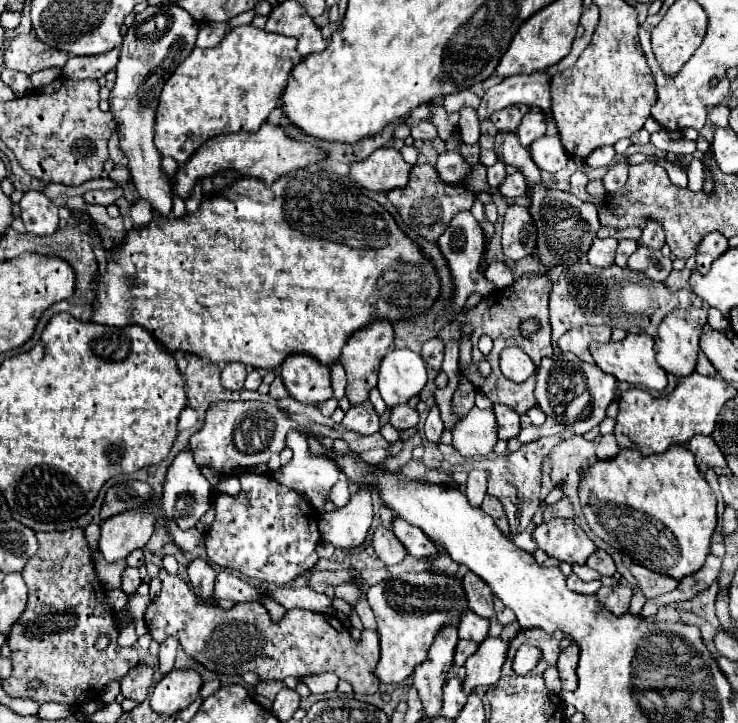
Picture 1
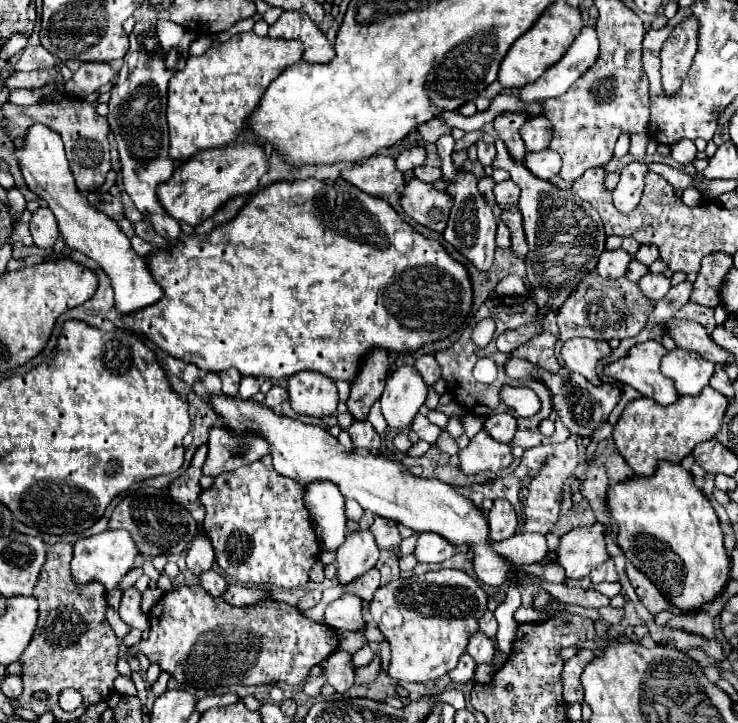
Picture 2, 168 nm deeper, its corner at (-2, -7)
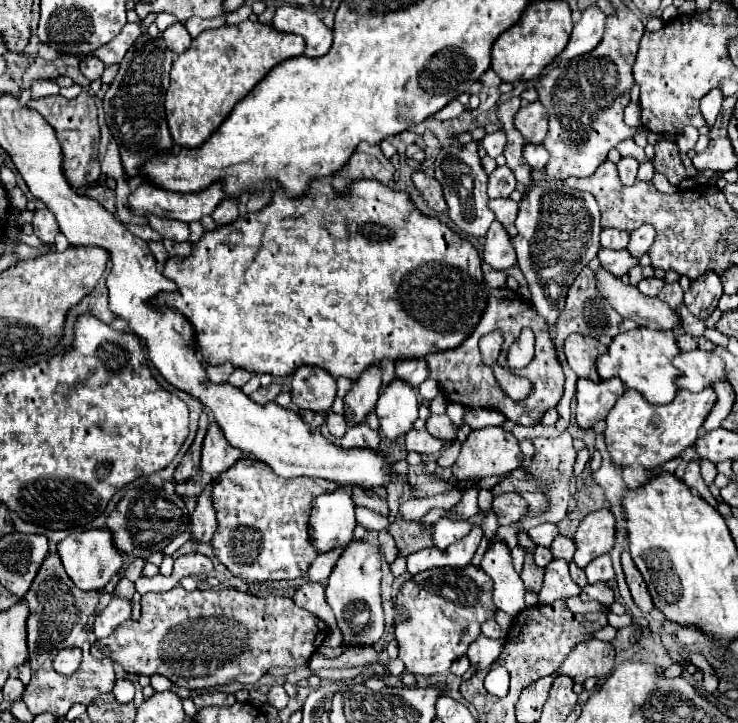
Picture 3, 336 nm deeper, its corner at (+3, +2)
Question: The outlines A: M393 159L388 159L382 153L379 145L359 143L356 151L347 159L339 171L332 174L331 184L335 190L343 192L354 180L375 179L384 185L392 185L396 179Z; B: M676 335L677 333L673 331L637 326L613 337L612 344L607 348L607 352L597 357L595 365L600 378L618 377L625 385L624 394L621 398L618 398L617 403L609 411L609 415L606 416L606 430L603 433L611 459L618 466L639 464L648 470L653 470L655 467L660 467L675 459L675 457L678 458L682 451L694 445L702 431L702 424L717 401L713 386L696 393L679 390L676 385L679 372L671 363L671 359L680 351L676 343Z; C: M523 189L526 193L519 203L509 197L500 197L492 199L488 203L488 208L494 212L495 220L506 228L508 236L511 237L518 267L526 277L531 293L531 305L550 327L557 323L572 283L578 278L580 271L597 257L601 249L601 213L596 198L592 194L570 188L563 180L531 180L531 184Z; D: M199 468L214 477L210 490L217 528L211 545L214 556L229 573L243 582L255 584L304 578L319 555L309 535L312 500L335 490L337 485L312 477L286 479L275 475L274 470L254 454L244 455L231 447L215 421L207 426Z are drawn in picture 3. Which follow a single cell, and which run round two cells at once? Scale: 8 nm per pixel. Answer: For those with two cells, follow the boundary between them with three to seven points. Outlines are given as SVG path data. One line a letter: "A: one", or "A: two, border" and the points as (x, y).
A: one
B: two, border (625, 388), (637, 390), (652, 403), (670, 402), (679, 390)
C: two, border (519, 203), (514, 220), (517, 234), (511, 238)
D: two, border (244, 455), (228, 469), (214, 477)

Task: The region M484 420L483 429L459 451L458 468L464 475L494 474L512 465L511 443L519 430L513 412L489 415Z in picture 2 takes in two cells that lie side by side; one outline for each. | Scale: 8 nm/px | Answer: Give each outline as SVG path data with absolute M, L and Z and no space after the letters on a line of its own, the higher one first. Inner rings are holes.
M513 412L498 413L485 417L483 429L492 440L510 445L518 431Z
M484 430L473 437L468 446L459 451L459 466L464 475L498 473L511 466L514 456L511 454L512 445L492 440Z

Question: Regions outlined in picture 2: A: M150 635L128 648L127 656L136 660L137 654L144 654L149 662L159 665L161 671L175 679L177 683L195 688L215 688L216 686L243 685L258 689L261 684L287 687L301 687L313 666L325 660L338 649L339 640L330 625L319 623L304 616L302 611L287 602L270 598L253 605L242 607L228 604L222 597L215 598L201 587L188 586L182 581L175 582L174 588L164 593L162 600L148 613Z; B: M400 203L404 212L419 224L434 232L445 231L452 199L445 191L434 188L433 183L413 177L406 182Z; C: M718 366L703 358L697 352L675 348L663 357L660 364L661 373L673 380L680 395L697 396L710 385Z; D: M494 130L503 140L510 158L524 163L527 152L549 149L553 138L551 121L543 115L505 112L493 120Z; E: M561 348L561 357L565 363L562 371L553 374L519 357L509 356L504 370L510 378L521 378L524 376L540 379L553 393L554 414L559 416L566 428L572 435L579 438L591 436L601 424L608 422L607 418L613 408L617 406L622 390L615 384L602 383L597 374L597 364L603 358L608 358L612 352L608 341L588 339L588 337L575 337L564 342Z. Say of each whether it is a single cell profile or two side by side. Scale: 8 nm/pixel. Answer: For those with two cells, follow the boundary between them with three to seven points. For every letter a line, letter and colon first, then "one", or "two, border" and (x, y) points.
A: one
B: one
C: one
D: two, border (531, 116), (519, 128), (520, 138), (527, 151)
E: two, border (565, 368), (577, 371), (594, 384), (602, 383)

